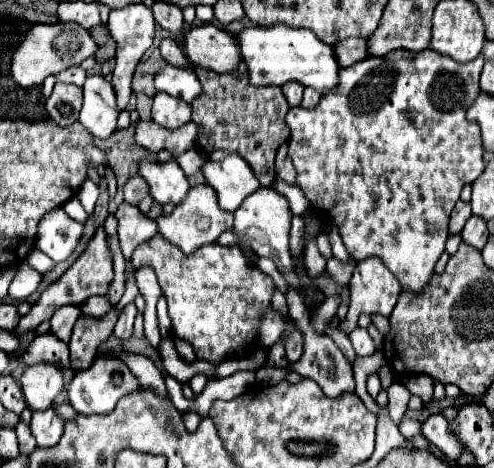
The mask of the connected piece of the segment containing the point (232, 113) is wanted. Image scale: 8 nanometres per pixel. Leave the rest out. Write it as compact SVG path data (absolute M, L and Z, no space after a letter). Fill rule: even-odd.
M241 63L233 73L213 73L213 71L197 71L199 81L203 83L203 91L197 99L193 99L191 121L197 123L197 141L195 147L207 159L221 161L229 153L239 153L253 173L257 175L261 187L271 187L275 183L275 153L279 145L289 139L289 127L285 125L285 115L289 105L281 95L279 87L249 87L249 79L245 79L245 65Z

